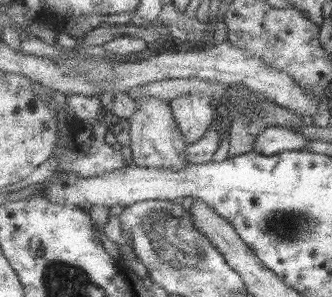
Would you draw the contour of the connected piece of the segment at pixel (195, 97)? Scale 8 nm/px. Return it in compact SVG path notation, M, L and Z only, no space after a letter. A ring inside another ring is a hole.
M189 94L171 100L173 115L187 143L195 143L218 119L218 106L201 94Z

